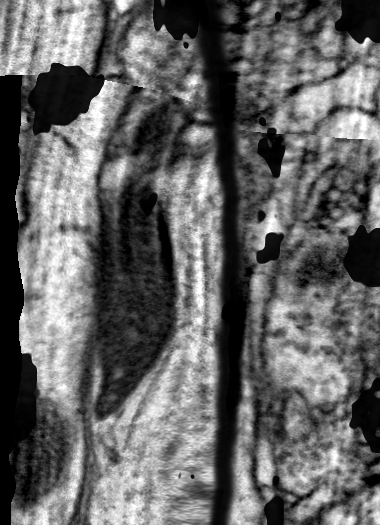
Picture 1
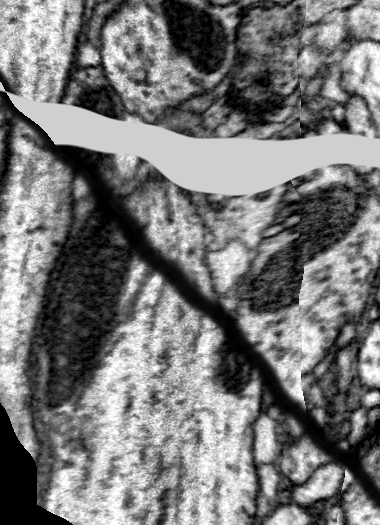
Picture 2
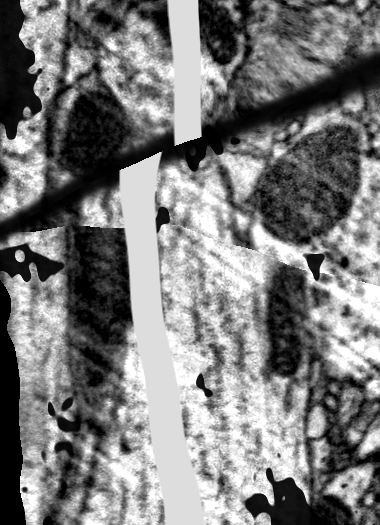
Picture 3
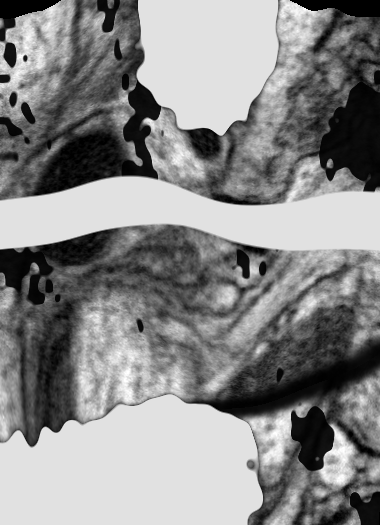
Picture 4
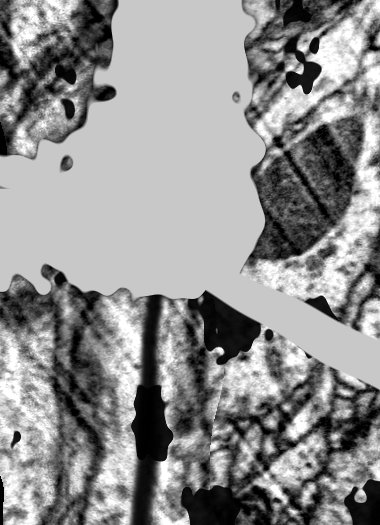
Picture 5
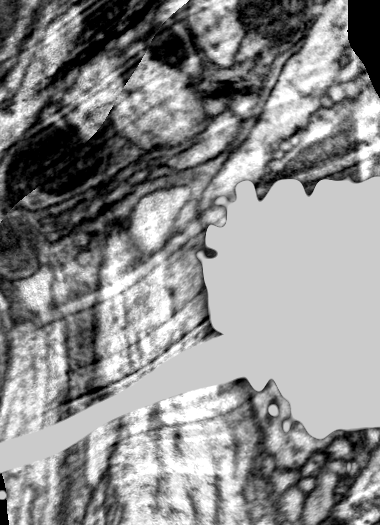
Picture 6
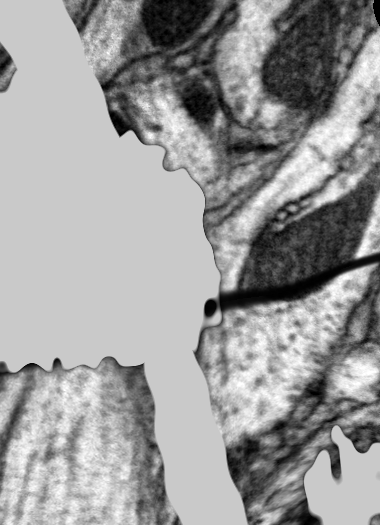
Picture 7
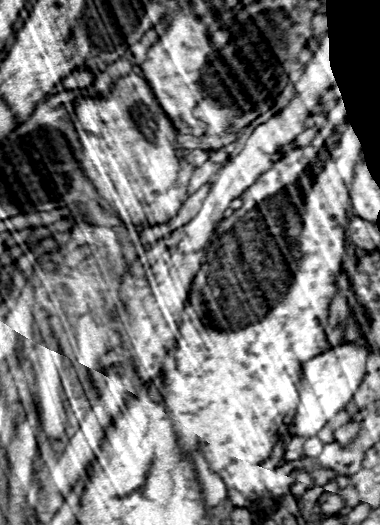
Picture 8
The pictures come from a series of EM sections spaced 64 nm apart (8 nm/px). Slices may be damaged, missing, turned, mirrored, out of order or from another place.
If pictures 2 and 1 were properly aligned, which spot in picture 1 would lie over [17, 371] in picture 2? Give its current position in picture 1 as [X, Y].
[73, 389]

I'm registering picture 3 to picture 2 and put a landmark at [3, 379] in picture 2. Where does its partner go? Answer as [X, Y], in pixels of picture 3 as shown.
[39, 360]

